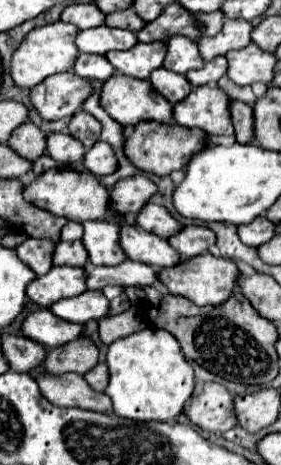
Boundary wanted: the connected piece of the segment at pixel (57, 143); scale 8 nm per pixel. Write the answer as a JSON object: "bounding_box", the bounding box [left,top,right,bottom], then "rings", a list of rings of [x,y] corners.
{"bounding_box":[48,132,84,164],"rings":[[[54,132],[48,134],[48,154],[62,164],[72,164],[72,162],[82,162],[84,158],[84,146],[80,140],[72,138],[70,134],[64,132]]]}

